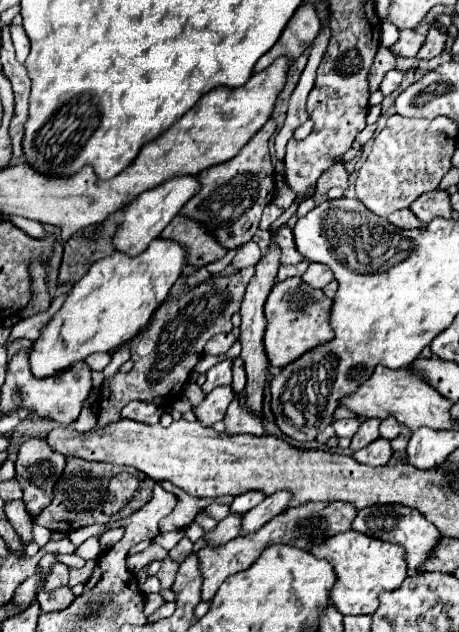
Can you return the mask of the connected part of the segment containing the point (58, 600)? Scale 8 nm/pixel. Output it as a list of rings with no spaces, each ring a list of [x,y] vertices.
[[[67,586],[51,590],[51,592],[41,590],[37,594],[37,602],[41,606],[41,612],[59,612],[59,610],[65,610],[73,602],[73,592]]]

